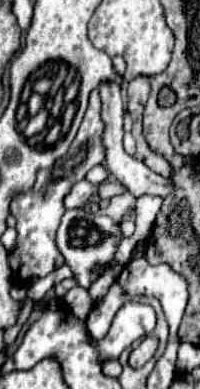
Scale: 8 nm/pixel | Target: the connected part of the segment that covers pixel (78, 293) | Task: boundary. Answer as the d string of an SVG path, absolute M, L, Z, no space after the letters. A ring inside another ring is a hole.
M73 287L65 297L65 305L71 309L71 313L75 313L75 317L79 319L79 321L85 321L85 317L89 315L89 311L93 309L93 301L91 301L91 297L89 297L89 293L85 291L85 289L81 289L81 287Z

